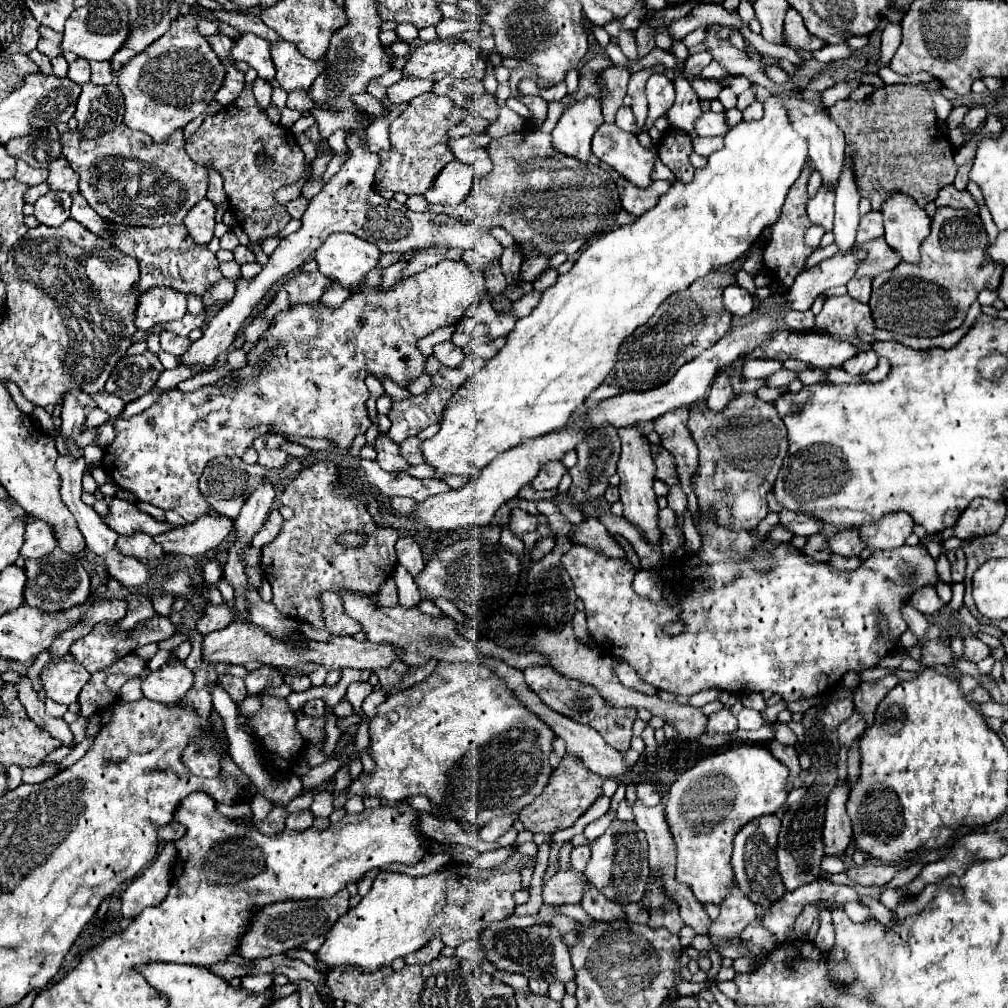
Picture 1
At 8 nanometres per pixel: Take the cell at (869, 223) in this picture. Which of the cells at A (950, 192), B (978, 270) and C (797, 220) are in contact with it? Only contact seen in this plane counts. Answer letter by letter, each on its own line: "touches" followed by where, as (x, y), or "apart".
A: apart
B: apart
C: apart

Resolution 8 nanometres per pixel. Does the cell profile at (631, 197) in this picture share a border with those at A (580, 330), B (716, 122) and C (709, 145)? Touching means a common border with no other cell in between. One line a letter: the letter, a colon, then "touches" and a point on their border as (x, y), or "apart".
A: touches (656, 202)
B: apart
C: apart

